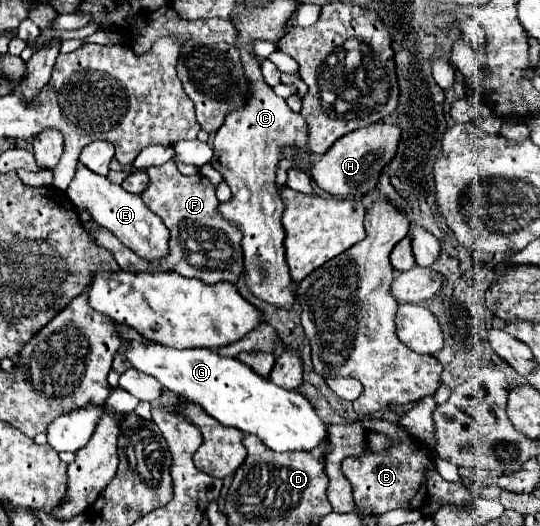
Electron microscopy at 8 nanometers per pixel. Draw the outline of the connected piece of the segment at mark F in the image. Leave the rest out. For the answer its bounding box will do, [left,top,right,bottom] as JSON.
[85,161,243,285]

